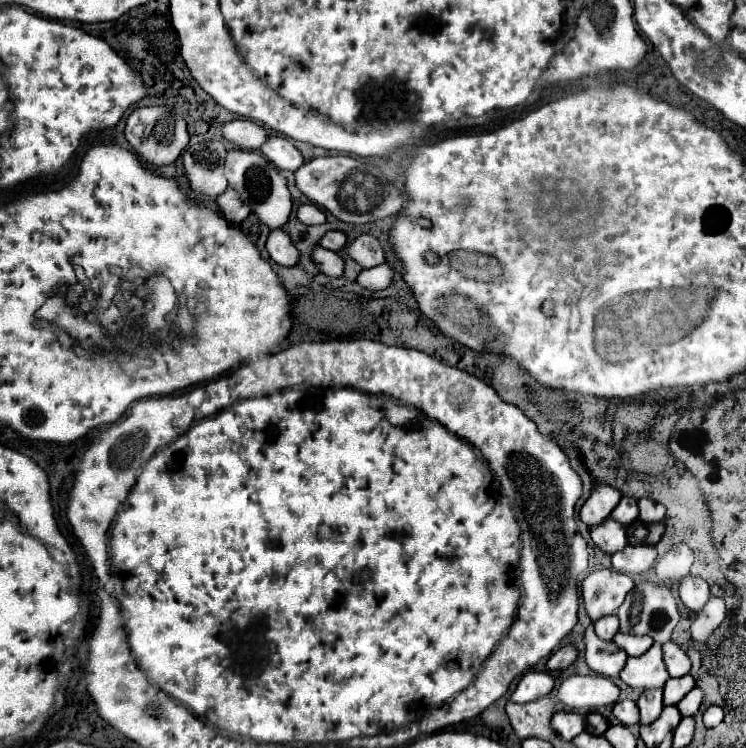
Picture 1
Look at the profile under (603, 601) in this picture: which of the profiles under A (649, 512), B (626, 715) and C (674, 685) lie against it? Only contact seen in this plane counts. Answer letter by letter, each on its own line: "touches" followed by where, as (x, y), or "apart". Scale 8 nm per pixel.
A: apart
B: apart
C: apart

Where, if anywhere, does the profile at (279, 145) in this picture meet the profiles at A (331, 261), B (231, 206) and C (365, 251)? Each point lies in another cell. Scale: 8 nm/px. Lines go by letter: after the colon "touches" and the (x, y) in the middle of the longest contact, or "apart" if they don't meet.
A: apart
B: apart
C: apart

